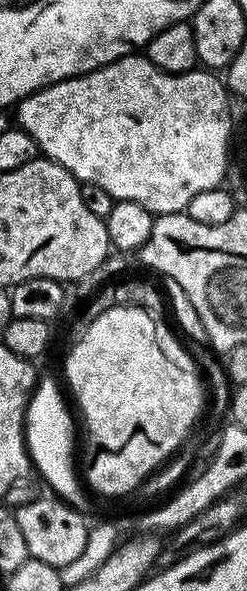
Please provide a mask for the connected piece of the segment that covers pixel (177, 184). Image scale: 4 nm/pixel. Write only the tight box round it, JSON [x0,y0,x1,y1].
[16,54,231,216]

